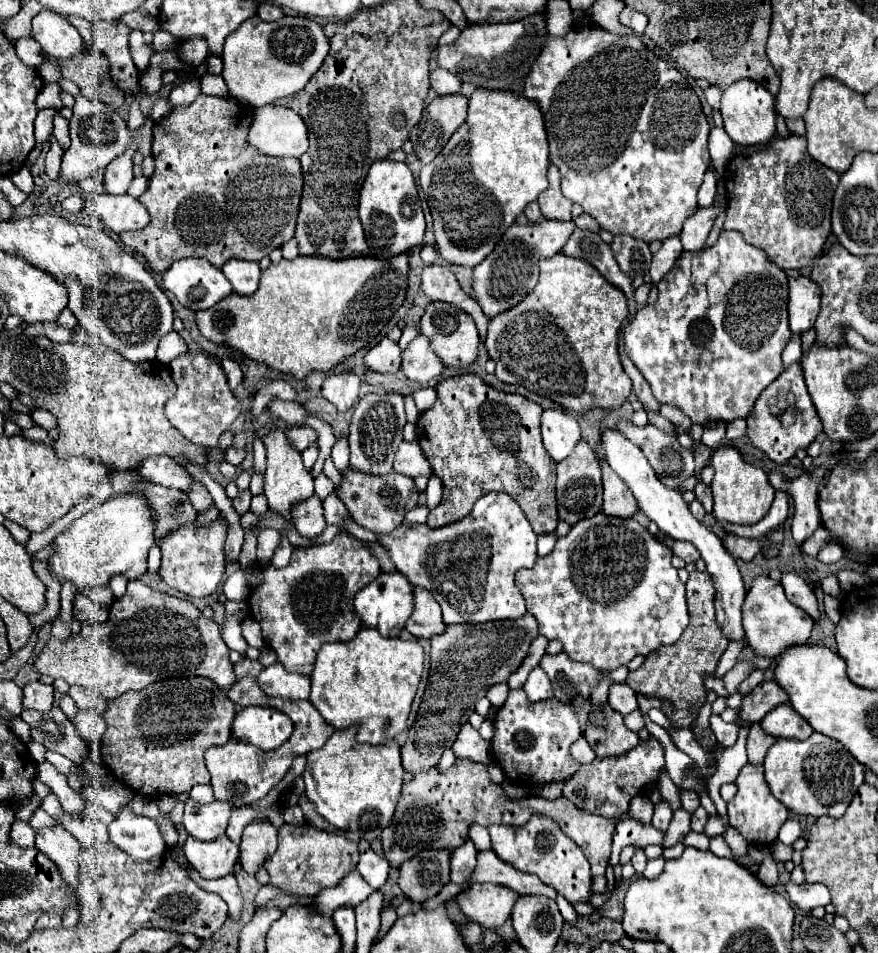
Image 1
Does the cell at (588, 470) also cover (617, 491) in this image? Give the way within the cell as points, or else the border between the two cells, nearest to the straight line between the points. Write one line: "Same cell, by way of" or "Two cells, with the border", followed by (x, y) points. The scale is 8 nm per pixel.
Two cells, with the border (600, 460), (599, 465), (601, 466), (603, 482), (603, 502), (601, 503), (601, 511)

